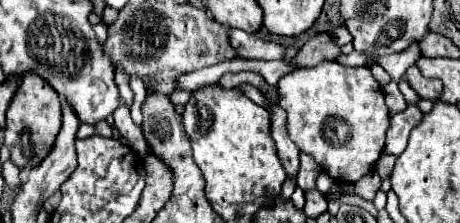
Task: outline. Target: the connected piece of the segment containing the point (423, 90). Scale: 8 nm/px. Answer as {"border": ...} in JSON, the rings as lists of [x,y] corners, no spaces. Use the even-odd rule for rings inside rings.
{"border":[[[412,66],[412,68],[406,72],[406,80],[408,80],[408,84],[414,88],[414,92],[416,92],[420,98],[438,100],[440,94],[442,94],[442,82],[424,78],[416,66]]]}

